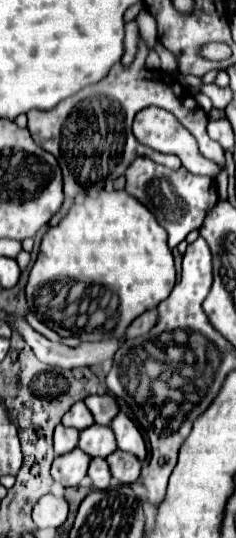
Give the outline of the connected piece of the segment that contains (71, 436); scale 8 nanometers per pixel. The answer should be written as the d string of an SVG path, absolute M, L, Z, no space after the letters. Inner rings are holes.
M59 424L59 426L55 428L55 434L53 434L55 454L61 456L61 454L65 454L65 452L71 452L71 450L77 446L77 438L79 438L79 430Z

